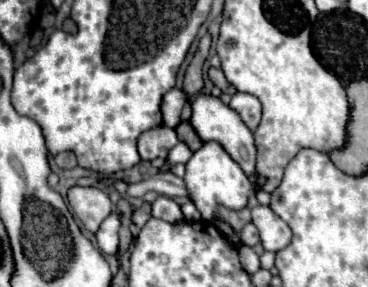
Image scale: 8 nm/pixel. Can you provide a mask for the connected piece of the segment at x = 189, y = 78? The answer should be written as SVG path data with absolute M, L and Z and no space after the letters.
M206 34L206 36L200 40L200 44L198 44L198 50L196 50L192 62L190 62L188 68L186 68L186 76L184 76L184 86L182 86L182 90L184 90L184 94L186 94L188 98L196 96L196 92L200 92L200 88L202 88L202 84L204 84L204 80L202 80L202 66L204 66L206 58L208 58L208 50L210 50L210 36Z

